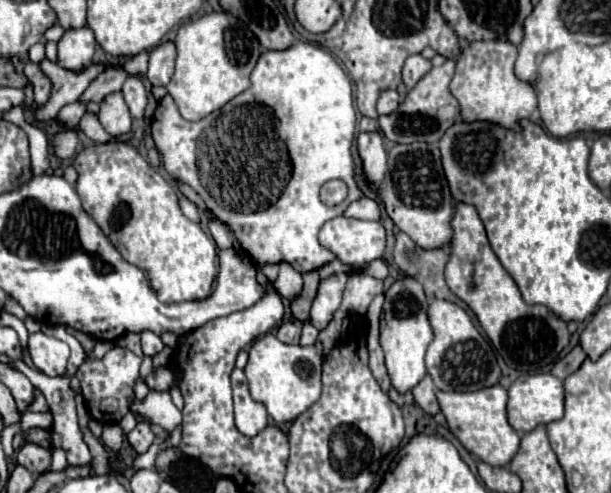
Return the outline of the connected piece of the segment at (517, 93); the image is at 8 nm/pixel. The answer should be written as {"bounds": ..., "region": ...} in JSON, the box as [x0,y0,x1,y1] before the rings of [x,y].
{"bounds":[450,40,536,130],"region":[[[488,40],[488,42],[470,42],[460,58],[456,60],[456,76],[450,82],[452,94],[458,98],[462,108],[462,118],[466,122],[488,120],[504,128],[518,130],[522,118],[530,118],[536,104],[536,92],[532,84],[520,80],[514,74],[514,62],[518,48],[512,42]]]}

